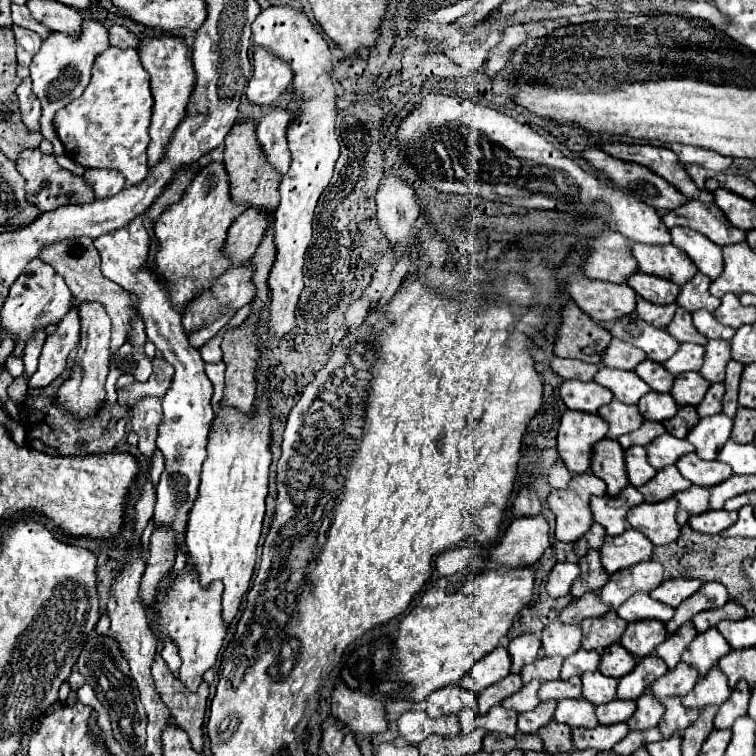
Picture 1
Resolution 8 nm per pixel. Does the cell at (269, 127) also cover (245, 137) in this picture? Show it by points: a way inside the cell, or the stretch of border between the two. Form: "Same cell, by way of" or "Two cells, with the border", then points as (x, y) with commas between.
Two cells, with the border (256, 124), (256, 136), (261, 146), (263, 157), (282, 176)

